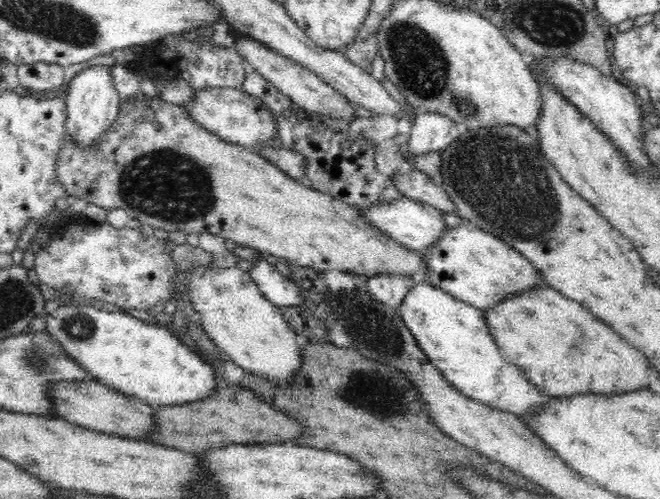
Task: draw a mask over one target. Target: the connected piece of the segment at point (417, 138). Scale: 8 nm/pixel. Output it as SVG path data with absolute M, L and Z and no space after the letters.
M421 110L415 114L409 141L405 145L408 158L426 152L442 151L459 137L456 123L443 114Z

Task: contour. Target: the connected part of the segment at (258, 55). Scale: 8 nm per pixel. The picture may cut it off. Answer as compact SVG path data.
M233 34L236 50L240 56L254 67L268 82L272 83L282 94L286 95L296 106L310 113L323 114L330 118L352 122L356 116L356 105L350 99L326 84L318 75L314 74L308 67L296 63L290 58L274 52L263 42L258 42L249 36Z

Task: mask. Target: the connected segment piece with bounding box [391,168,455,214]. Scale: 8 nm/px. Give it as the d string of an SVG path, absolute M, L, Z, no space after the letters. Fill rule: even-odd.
M416 168L408 174L396 173L391 181L401 196L427 204L444 214L454 211L454 202L450 200L444 187L434 184L426 173Z

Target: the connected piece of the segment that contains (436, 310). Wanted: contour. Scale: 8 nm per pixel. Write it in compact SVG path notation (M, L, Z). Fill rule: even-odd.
M417 280L399 310L427 359L462 395L517 417L534 416L549 402L550 397L542 394L518 365L504 359L482 309L457 300L429 282Z

